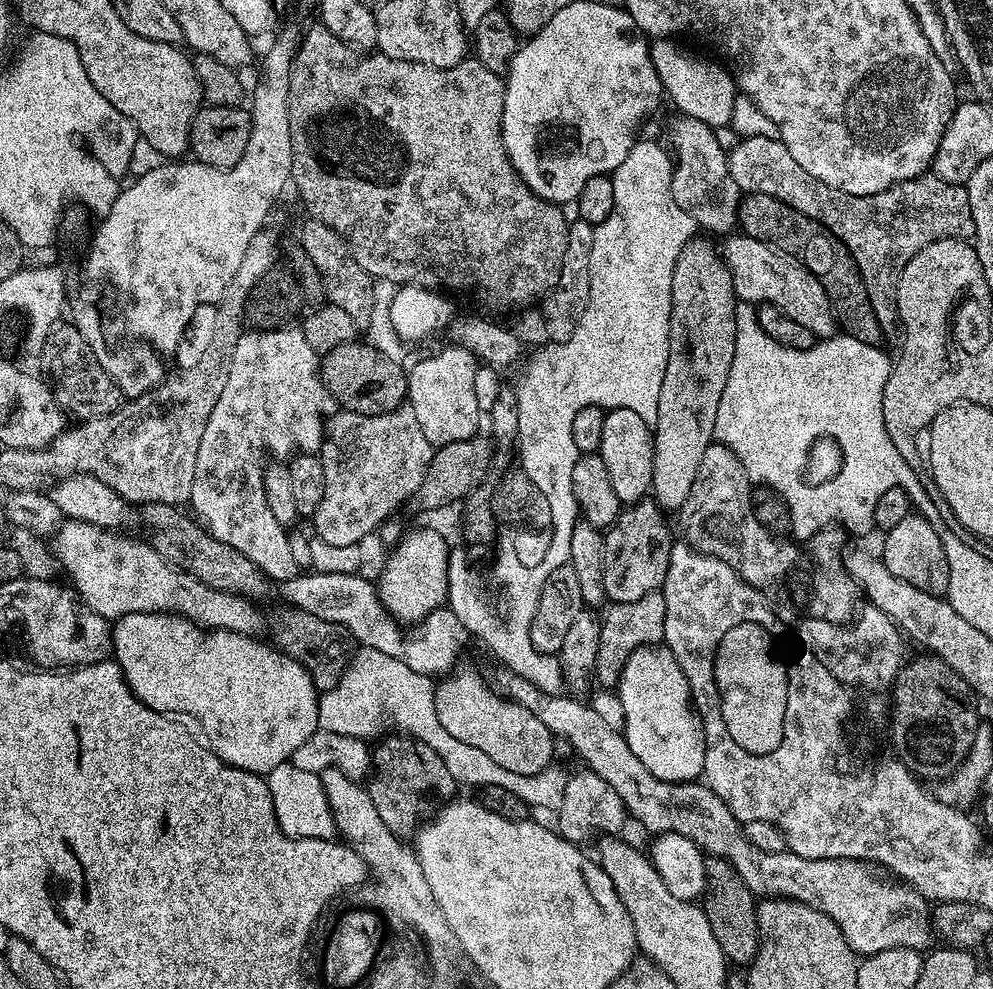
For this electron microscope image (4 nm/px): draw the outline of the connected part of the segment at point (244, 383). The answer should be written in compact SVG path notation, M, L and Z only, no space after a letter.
M285 326L283 328L266 328L263 330L247 330L236 340L236 345L232 348L232 361L228 364L228 373L224 376L224 385L221 386L220 392L215 393L216 401L214 408L210 411L210 418L206 422L206 428L202 430L198 437L198 460L194 471L194 484L192 497L190 499L190 508L194 513L195 519L208 531L211 536L218 538L218 542L226 542L226 546L234 546L234 550L238 550L242 554L253 558L261 558L260 556L269 556L276 563L276 568L281 573L281 577L297 575L298 569L294 562L294 557L290 550L290 542L288 541L289 533L278 522L278 518L274 518L274 514L270 514L270 506L266 506L266 490L264 489L264 469L266 467L264 460L264 451L273 452L273 457L288 458L296 454L316 454L320 451L320 446L324 442L324 433L326 431L326 422L331 420L338 411L336 399L330 394L330 390L326 390L326 386L320 377L321 357L310 346L310 342L306 342L306 334L303 327Z

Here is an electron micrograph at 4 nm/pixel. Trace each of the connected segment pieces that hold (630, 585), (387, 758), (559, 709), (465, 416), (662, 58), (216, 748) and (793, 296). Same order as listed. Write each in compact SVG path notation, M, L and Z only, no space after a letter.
M650 498L627 505L604 537L604 595L613 604L638 602L646 594L657 591L666 578L670 550L674 543L672 532L664 521L665 513Z
M403 734L391 735L385 735L385 740L371 749L372 766L366 787L382 822L386 822L396 836L408 838L417 831L418 821L429 815L427 792L452 798L457 795L458 785L450 770L446 770L446 762L442 762L430 746Z
M500 670L496 676L496 684L499 695L518 702L518 706L526 706L530 714L542 720L542 726L546 726L546 730L550 730L553 737L560 739L561 736L562 739L569 740L573 750L588 763L585 764L587 771L601 776L615 790L618 798L622 798L627 815L631 819L633 816L646 831L652 832L651 834L680 834L682 838L690 838L690 842L697 844L701 852L727 862L736 871L736 876L742 878L742 882L746 882L748 889L757 897L797 900L814 910L822 910L822 914L829 916L838 926L838 930L842 930L852 951L861 957L873 956L882 950L895 948L924 950L933 943L931 942L934 940L934 931L930 904L915 888L909 888L903 882L887 884L872 873L875 871L869 865L859 860L815 860L802 858L789 851L766 854L758 850L758 846L750 846L741 821L734 818L726 802L722 802L722 798L718 798L718 794L714 794L714 790L708 787L707 783L667 784L654 778L654 774L650 774L650 770L646 770L646 766L642 766L642 762L634 758L634 752L624 741L621 729L612 728L611 722L598 709L591 708L580 700L571 700L570 697L564 696L565 694L543 692L534 682L507 670Z
M447 347L407 369L406 403L414 410L414 418L418 418L418 426L422 426L422 434L426 434L426 442L430 442L433 449L450 442L462 442L481 431L482 413L478 398L474 398L476 356L465 348Z
M656 38L651 41L654 70L658 70L660 85L664 87L664 96L672 99L677 113L694 118L703 124L709 124L713 130L731 125L734 102L738 95L736 81L723 63L703 60L692 52L687 52L672 38Z
M135 612L134 614L126 614L115 621L110 635L112 637L111 651L114 653L114 659L119 664L120 669L123 670L124 681L130 685L136 699L141 700L146 706L150 706L155 712L179 714L181 717L189 716L190 719L197 720L200 723L201 730L208 735L206 737L207 743L212 751L215 752L216 757L222 762L226 762L232 768L241 768L247 772L255 772L257 774L267 774L274 770L276 766L282 766L283 763L291 761L294 750L298 750L298 746L302 746L302 742L306 742L306 738L313 736L320 728L320 719L318 718L320 696L316 691L314 682L310 678L310 674L297 660L290 658L271 643L259 644L261 642L259 639L243 636L237 632L227 632L221 628L201 631L197 625L187 620L184 616L166 612Z
M743 234L727 237L722 259L732 275L732 285L737 297L749 305L773 304L780 314L806 326L816 338L835 337L838 321L832 303L819 278L794 256L777 252L770 244L763 244Z

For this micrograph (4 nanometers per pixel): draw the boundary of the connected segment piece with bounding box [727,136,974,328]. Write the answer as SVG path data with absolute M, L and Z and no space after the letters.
M745 136L739 143L733 152L731 149L727 153L728 175L734 178L734 182L745 193L770 194L786 202L786 206L794 206L794 210L814 218L827 232L834 233L837 240L848 240L848 244L852 244L852 252L860 256L860 268L864 268L864 280L868 280L872 303L875 304L884 328L894 326L893 292L898 288L898 278L906 262L910 262L910 258L914 258L918 250L935 240L968 240L974 237L974 214L970 214L970 198L965 185L951 184L925 174L915 176L912 180L903 180L902 183L890 186L878 194L855 196L842 190L834 190L826 186L826 182L818 182L818 178L806 174L806 170L802 170L802 166L794 162L790 150L786 150L786 146L778 138L771 140L765 136Z

